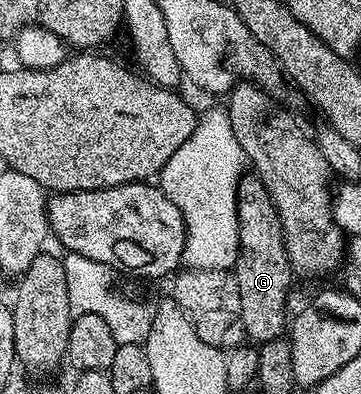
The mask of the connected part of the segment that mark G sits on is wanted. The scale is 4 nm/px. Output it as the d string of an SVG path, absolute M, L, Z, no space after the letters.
M255 173L245 174L240 180L236 194L236 216L240 255L236 258L234 278L241 298L241 323L245 336L259 345L285 334L284 306L288 303L288 286L292 283L294 272L288 261L278 209L274 209L266 185L262 185Z

